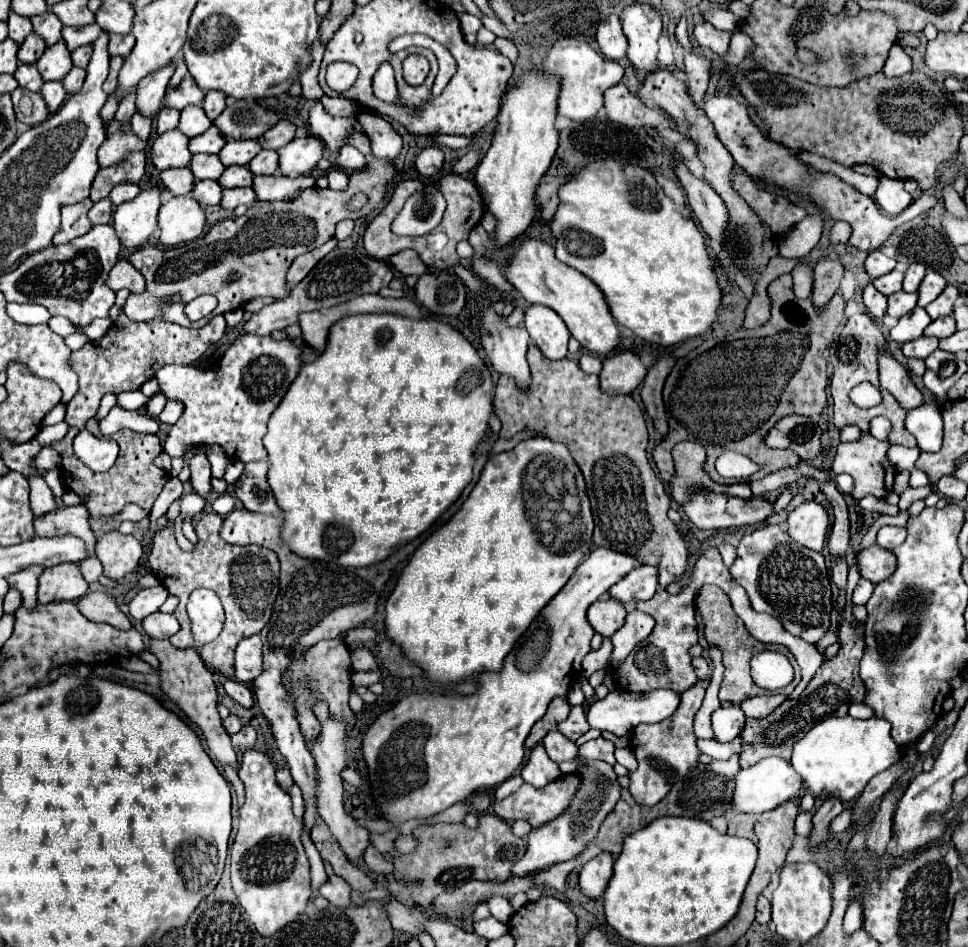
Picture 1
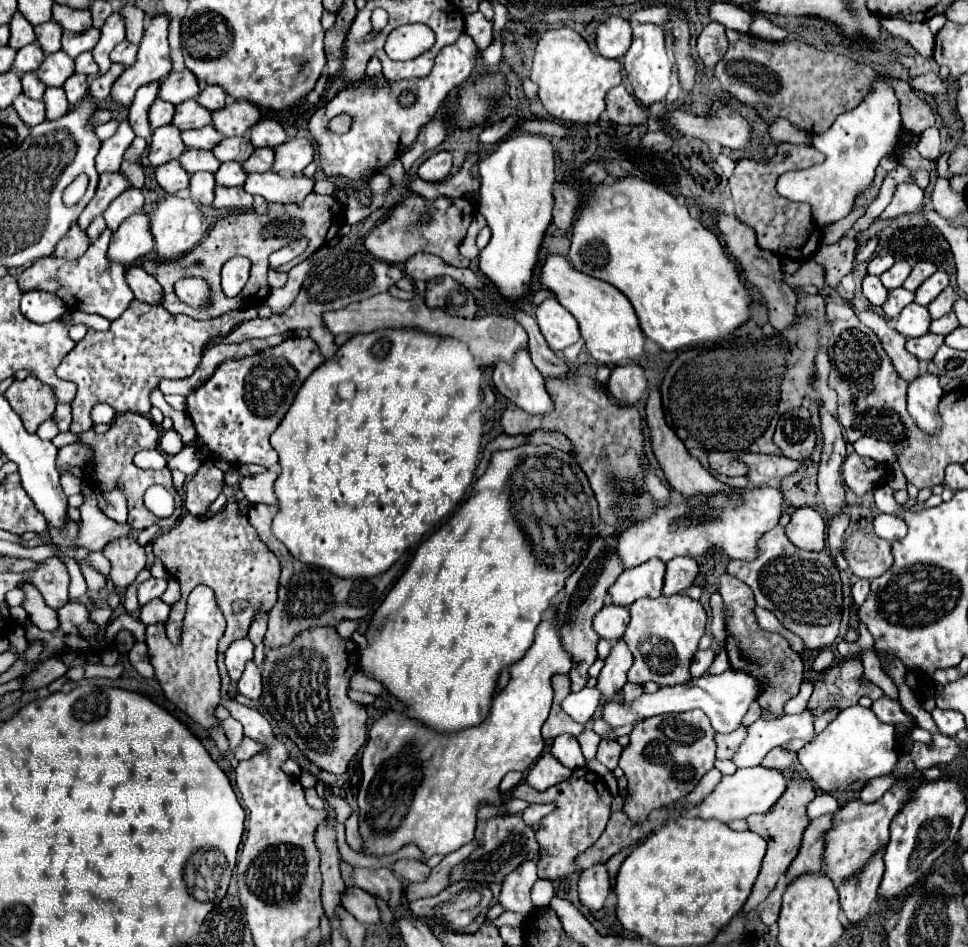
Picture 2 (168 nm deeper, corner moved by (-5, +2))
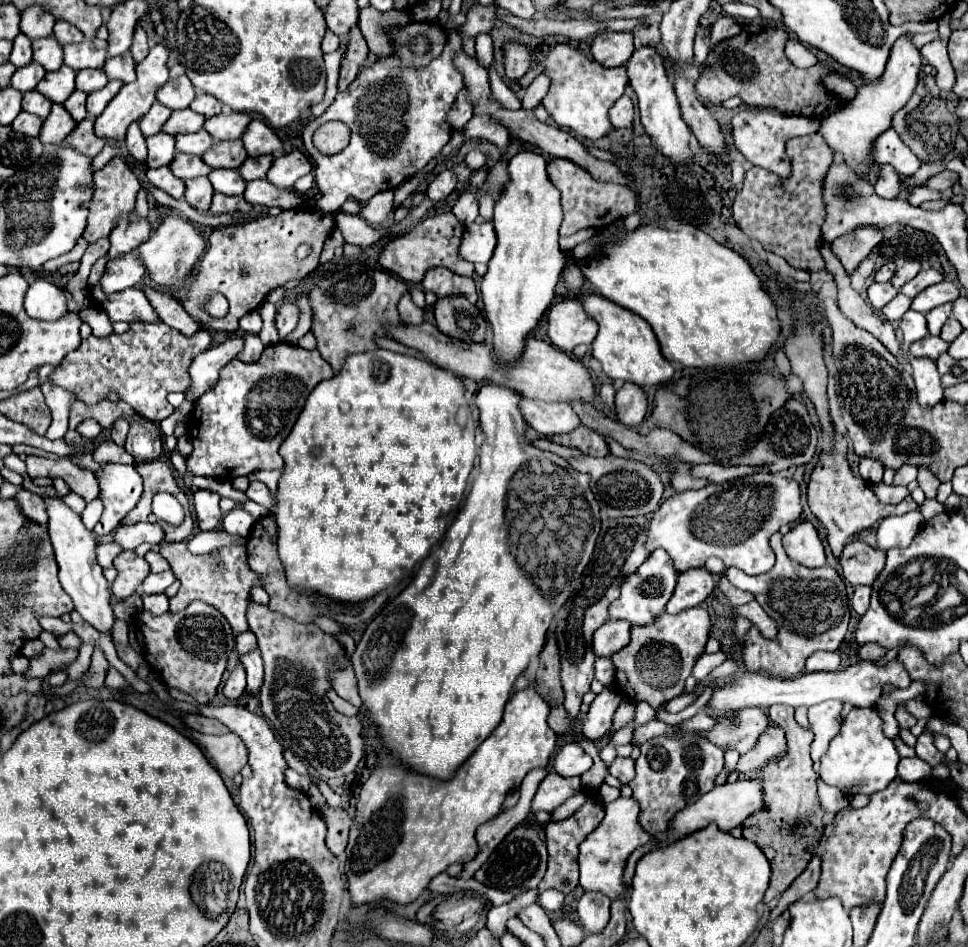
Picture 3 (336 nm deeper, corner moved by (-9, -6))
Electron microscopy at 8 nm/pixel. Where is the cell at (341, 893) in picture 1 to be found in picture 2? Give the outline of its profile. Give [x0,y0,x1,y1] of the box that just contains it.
[342,887,380,925]

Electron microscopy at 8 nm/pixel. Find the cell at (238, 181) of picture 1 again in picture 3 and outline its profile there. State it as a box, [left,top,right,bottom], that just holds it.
[208,169,246,195]

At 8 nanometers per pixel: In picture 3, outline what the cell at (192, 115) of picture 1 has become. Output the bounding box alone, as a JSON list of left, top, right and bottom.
[162,109,206,135]

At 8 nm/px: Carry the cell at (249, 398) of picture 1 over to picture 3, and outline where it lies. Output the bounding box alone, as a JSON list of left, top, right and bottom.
[186,343,334,481]

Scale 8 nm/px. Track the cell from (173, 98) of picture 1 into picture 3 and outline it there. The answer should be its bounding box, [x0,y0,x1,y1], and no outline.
[156,75,196,109]

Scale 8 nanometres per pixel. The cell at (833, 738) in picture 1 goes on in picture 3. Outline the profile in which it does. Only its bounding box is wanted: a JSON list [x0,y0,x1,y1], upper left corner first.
[820,709,900,795]

